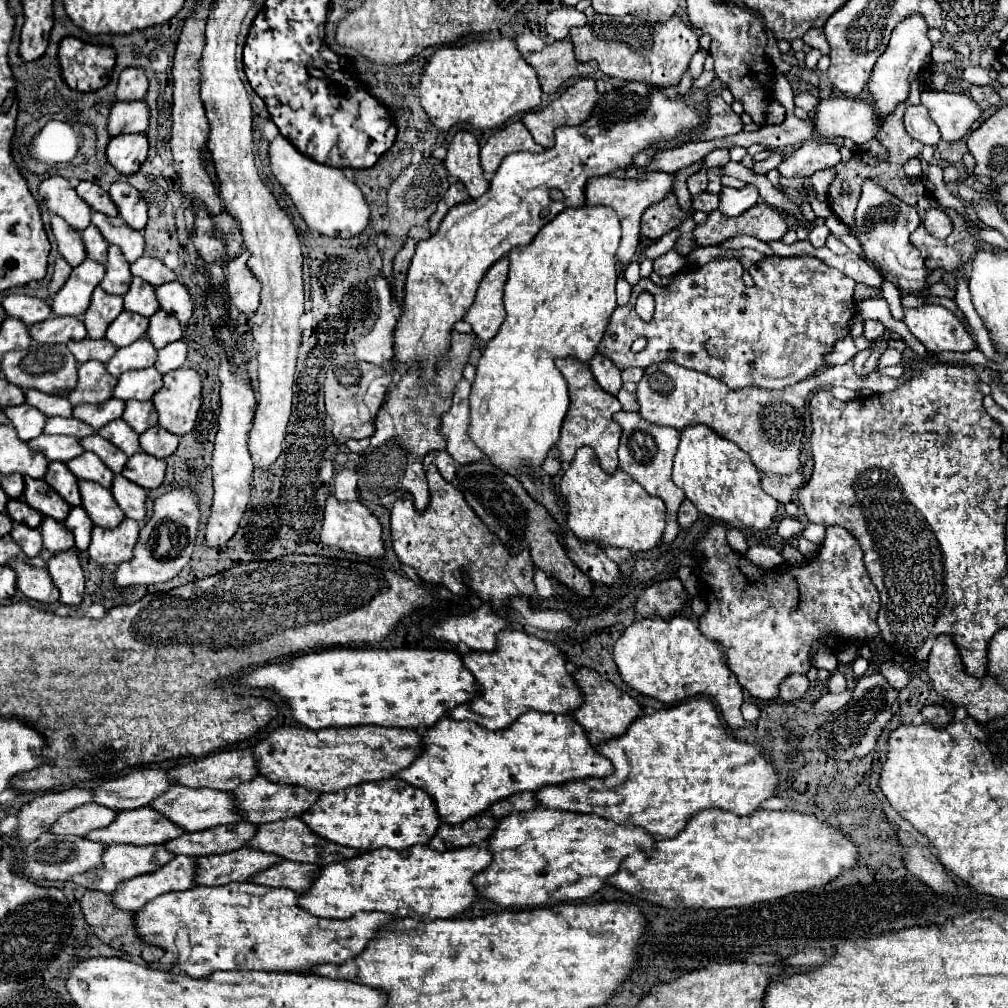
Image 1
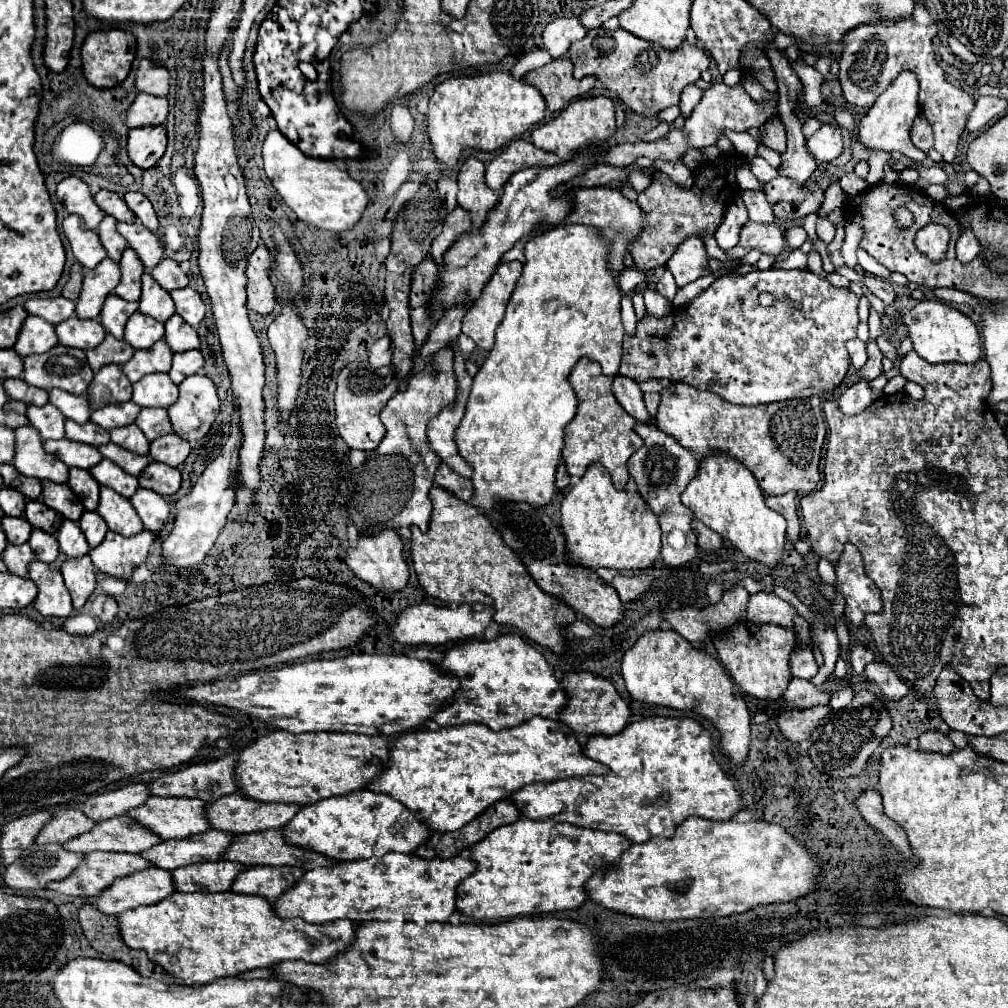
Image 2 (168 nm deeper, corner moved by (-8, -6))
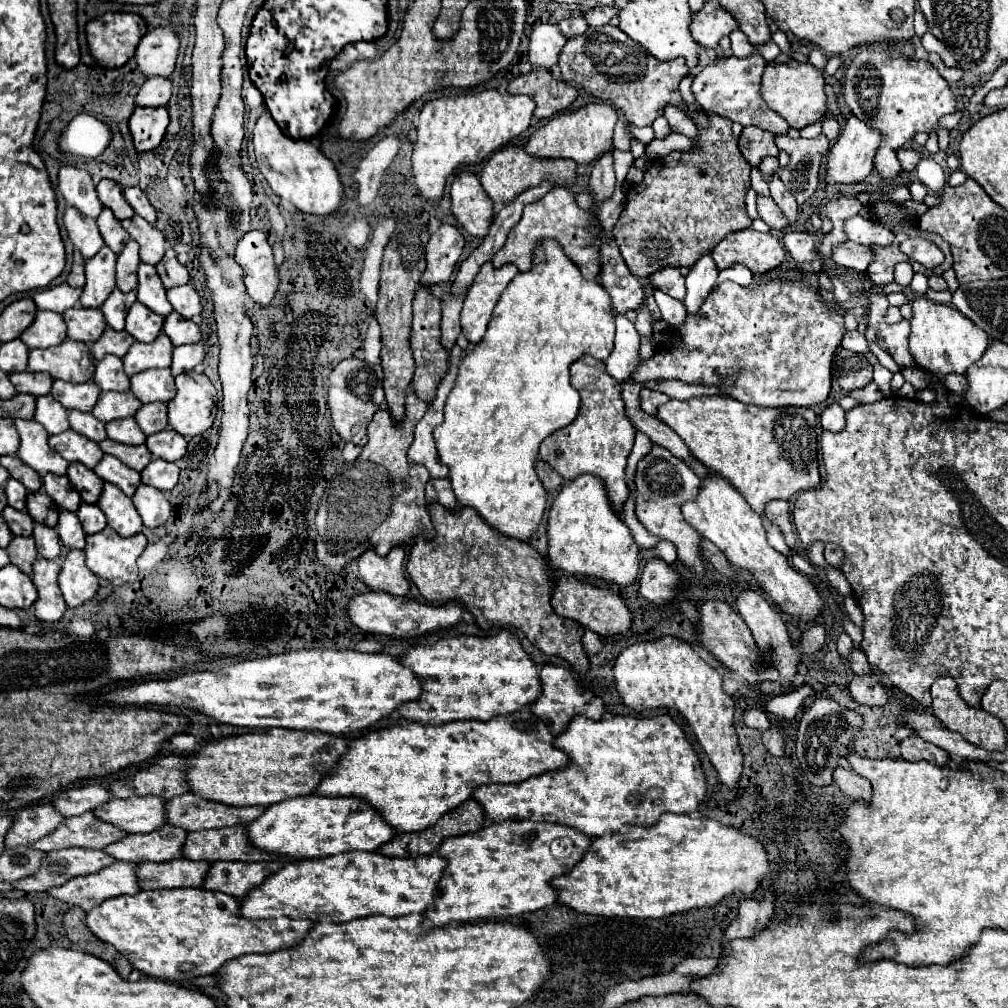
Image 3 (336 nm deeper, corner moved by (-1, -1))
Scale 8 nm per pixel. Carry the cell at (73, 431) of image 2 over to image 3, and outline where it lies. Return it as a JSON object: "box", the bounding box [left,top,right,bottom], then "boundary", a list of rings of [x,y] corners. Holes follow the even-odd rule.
{"box":[68,410,106,442],"boundary":[[[72,410],[68,414],[68,420],[70,420],[70,428],[86,438],[90,438],[92,442],[102,442],[106,438],[106,430],[104,430],[104,424],[100,420],[96,420],[92,414],[88,412],[78,412],[78,410]]]}

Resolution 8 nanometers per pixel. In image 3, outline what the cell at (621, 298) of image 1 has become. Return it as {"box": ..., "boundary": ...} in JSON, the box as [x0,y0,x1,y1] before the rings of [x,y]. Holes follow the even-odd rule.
{"box":[606,314,640,382],"boundary":[[[616,314],[616,344],[610,358],[606,360],[606,370],[616,382],[632,376],[632,370],[640,360],[638,346],[640,334],[636,332],[634,324],[624,314]]]}

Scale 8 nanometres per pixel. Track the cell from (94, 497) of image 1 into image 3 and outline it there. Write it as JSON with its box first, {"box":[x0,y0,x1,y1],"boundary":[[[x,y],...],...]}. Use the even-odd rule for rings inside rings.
{"box":[98,484,144,536],"boundary":[[[106,484],[100,494],[98,506],[104,512],[108,526],[120,532],[122,536],[132,536],[142,532],[144,524],[140,522],[140,514],[136,512],[132,500],[120,488]]]}

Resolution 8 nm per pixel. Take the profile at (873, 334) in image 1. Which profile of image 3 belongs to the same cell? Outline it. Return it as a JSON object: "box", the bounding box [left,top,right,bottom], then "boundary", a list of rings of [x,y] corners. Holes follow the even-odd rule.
{"box":[834,348,872,390],"boundary":[[[844,348],[834,358],[834,374],[844,390],[856,390],[864,388],[872,382],[872,366],[864,358],[864,354],[854,354]]]}

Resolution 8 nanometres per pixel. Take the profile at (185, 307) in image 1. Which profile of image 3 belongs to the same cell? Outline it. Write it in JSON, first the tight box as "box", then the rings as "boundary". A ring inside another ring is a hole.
{"box":[168,284,202,318],"boundary":[[[184,284],[184,286],[176,286],[168,290],[168,300],[172,304],[172,308],[182,314],[184,318],[194,318],[202,312],[202,302],[200,296],[196,294],[192,284]]]}

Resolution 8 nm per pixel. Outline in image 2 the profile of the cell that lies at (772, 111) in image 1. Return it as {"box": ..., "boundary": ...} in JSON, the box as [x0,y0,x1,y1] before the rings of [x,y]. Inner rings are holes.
{"box":[759,119,787,153],"boundary":[[[773,119],[769,123],[763,125],[763,131],[761,131],[761,139],[759,139],[761,145],[777,151],[777,153],[783,153],[785,151],[785,145],[787,145],[787,139],[785,139],[785,127],[779,119]]]}

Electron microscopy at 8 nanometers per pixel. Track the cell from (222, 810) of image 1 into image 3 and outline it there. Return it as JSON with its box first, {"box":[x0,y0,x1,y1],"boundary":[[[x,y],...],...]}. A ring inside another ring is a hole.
{"box":[94,796,166,832],"boundary":[[[132,796],[132,798],[112,798],[104,806],[98,806],[94,814],[104,822],[110,822],[126,832],[154,832],[166,826],[166,802],[156,796]]]}

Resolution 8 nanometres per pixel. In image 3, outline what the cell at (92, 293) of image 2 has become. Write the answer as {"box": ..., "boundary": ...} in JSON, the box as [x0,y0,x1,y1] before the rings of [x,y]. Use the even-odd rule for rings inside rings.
{"box":[80,246,116,308],"boundary":[[[104,246],[86,262],[86,284],[80,296],[84,308],[100,308],[116,286],[116,254]]]}

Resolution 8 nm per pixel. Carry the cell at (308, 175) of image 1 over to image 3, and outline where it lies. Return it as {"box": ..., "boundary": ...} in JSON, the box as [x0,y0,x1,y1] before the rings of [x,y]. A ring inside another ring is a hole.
{"box":[254,112,344,216],"boundary":[[[270,112],[262,114],[254,126],[254,152],[258,168],[276,196],[292,202],[300,212],[306,214],[328,216],[338,212],[344,196],[344,186],[334,164],[312,142],[284,136],[278,124],[270,118]]]}

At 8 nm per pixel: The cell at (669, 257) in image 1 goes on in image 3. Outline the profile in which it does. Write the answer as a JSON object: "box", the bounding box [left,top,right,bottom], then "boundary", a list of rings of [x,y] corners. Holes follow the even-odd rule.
{"box":[654,290,686,326],"boundary":[[[654,290],[654,298],[656,298],[656,304],[662,312],[662,320],[666,320],[668,324],[674,324],[674,326],[680,326],[680,322],[686,318],[686,308],[680,300],[674,300],[670,298],[668,294],[664,294],[662,290]]]}

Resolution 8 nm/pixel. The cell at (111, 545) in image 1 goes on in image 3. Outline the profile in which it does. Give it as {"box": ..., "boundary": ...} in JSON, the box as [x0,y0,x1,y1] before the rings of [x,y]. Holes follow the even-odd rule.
{"box":[86,528,146,582],"boundary":[[[104,528],[86,538],[86,564],[98,578],[134,582],[138,576],[136,560],[144,546],[146,536],[142,532],[124,538],[118,532]]]}

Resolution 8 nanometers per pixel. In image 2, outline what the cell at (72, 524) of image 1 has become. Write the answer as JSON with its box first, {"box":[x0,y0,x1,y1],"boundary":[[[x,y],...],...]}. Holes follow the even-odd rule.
{"box":[79,511,109,547],"boundary":[[[85,511],[85,515],[79,519],[79,527],[83,529],[91,547],[97,547],[105,539],[105,533],[109,531],[107,523],[101,519],[97,511]]]}

